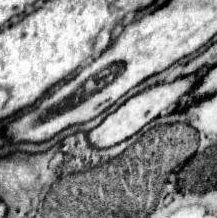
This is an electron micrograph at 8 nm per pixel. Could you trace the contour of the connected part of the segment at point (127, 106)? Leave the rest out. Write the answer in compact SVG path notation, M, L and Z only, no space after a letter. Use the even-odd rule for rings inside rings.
M193 74L193 76L187 76L187 78L179 78L179 80L175 80L175 82L163 84L163 86L147 88L145 92L141 92L141 94L129 98L123 106L119 106L113 114L109 114L97 128L93 128L93 130L87 134L89 144L95 146L97 150L101 150L101 148L109 148L109 146L115 146L115 144L119 144L119 142L131 138L131 136L137 134L145 124L149 124L149 122L155 120L157 116L167 114L169 110L173 110L173 106L175 106L179 100L183 100L185 96L189 96L199 78L201 78L201 74Z

